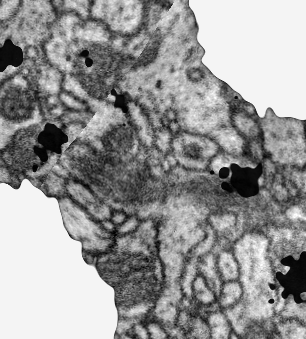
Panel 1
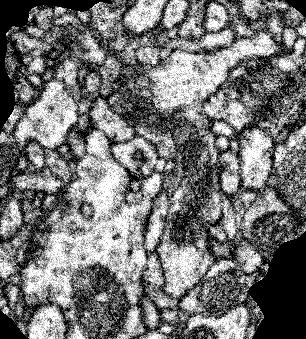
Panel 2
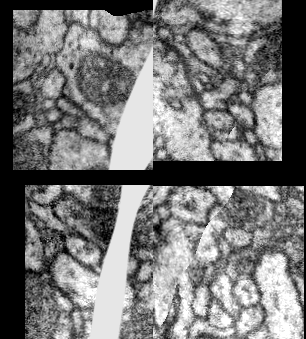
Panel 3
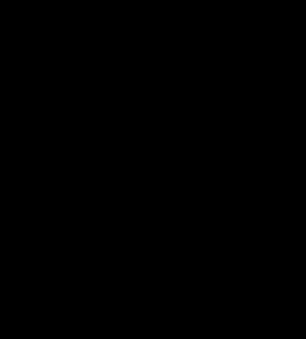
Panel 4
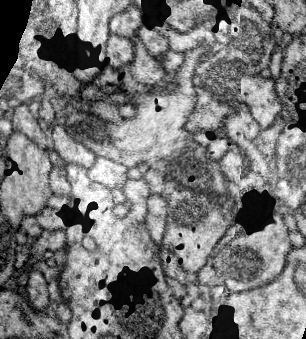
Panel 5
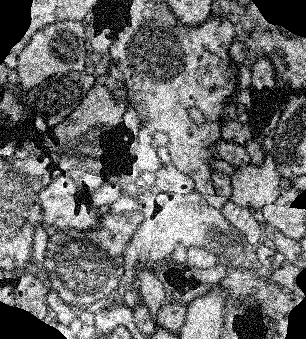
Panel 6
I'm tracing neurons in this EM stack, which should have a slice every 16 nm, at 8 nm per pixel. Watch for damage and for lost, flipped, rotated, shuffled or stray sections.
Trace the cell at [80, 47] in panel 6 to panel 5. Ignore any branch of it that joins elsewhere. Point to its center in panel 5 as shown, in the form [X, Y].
[247, 260]

